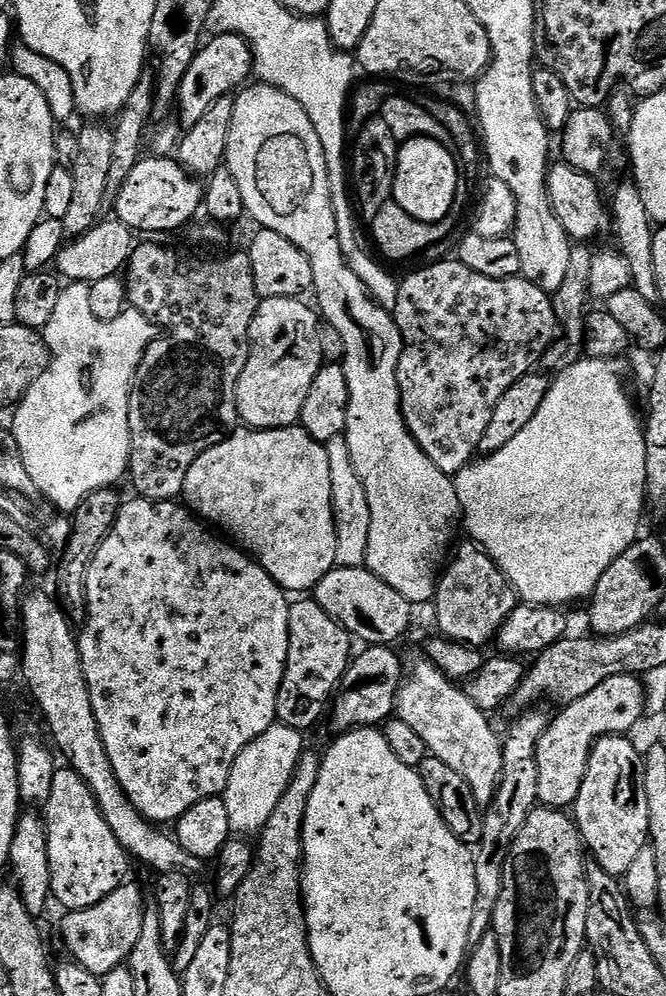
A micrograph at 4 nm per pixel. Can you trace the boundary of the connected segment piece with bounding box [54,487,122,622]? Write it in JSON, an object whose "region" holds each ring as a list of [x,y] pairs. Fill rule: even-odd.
{"region":[[[115,487],[103,488],[90,494],[71,513],[72,533],[67,546],[59,553],[60,565],[54,568],[56,574],[56,592],[58,603],[64,609],[69,621],[83,621],[86,615],[88,599],[86,598],[86,574],[90,570],[90,562],[98,550],[100,543],[107,538],[114,522],[120,513],[122,497],[116,493]]]}

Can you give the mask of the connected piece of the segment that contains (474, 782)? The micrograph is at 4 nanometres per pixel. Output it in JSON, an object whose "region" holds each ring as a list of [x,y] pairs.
{"region":[[[417,660],[413,668],[407,669],[406,679],[396,695],[395,715],[422,737],[431,755],[466,778],[470,790],[474,790],[474,802],[478,802],[480,809],[487,809],[502,778],[501,733],[492,729],[489,713],[478,710],[478,706],[466,698],[463,687],[440,673],[429,660]]]}

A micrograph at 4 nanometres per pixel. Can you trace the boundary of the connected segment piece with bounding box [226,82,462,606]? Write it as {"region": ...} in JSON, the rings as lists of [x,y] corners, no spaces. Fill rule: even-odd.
{"region":[[[253,83],[251,86],[245,87],[234,99],[234,118],[230,122],[230,142],[228,143],[226,166],[230,170],[230,174],[234,174],[234,182],[238,182],[238,190],[242,190],[245,213],[249,217],[252,215],[257,220],[257,225],[260,228],[269,228],[278,234],[282,234],[282,238],[290,238],[290,242],[294,242],[294,246],[298,246],[298,250],[302,250],[302,254],[306,254],[306,258],[310,258],[310,270],[314,270],[312,292],[314,297],[316,296],[316,300],[314,299],[315,307],[326,323],[334,326],[334,330],[338,330],[338,334],[342,334],[342,346],[344,347],[342,363],[346,374],[346,386],[350,390],[348,417],[346,418],[346,430],[343,438],[348,444],[350,462],[366,490],[366,502],[370,506],[370,542],[368,543],[366,567],[378,578],[382,578],[382,582],[386,582],[386,586],[394,586],[394,590],[398,590],[398,594],[402,594],[402,598],[406,598],[414,606],[420,606],[420,604],[426,603],[427,600],[428,603],[435,601],[436,582],[440,579],[440,573],[445,567],[446,561],[450,556],[450,549],[453,547],[452,531],[458,528],[462,520],[456,486],[453,477],[447,476],[442,470],[438,470],[438,466],[434,466],[434,462],[430,462],[430,458],[426,458],[422,446],[418,446],[418,442],[414,442],[414,438],[404,421],[402,406],[400,405],[400,391],[398,390],[398,362],[402,354],[402,336],[396,325],[395,315],[389,309],[387,312],[375,300],[377,297],[362,283],[356,271],[350,267],[346,259],[346,249],[340,245],[340,231],[336,221],[336,211],[330,198],[326,154],[322,150],[322,142],[318,142],[318,133],[314,131],[314,122],[310,122],[310,118],[306,118],[306,110],[302,110],[302,106],[298,106],[298,102],[294,102],[294,98],[290,98],[290,94],[286,94],[277,88],[272,88],[268,84]]]}

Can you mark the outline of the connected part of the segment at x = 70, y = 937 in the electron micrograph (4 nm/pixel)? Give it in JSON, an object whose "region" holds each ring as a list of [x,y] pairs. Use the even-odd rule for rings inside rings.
{"region":[[[125,882],[88,909],[65,911],[60,920],[60,936],[64,939],[65,950],[69,952],[67,955],[96,977],[110,974],[121,967],[134,950],[138,934],[142,934],[145,907],[146,901],[139,886]]]}

